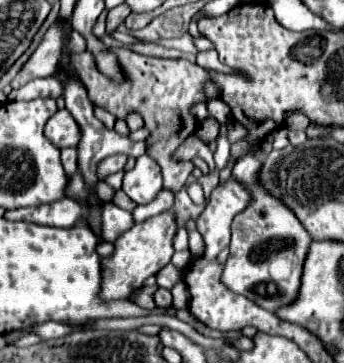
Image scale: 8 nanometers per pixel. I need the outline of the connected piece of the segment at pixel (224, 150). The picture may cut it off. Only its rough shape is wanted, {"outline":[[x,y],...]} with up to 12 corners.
{"outline":[[221,124],[214,153],[216,167],[227,166],[231,144],[227,124]]}

